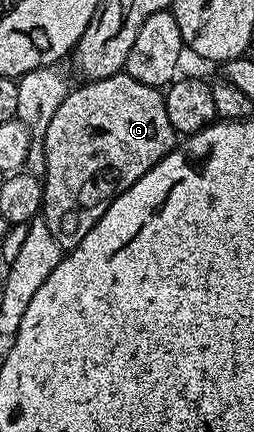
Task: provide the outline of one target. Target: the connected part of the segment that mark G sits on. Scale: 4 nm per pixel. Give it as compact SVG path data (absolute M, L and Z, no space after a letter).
M124 73L91 79L80 85L82 87L74 86L63 105L55 109L44 137L43 218L47 229L51 229L51 237L59 241L62 249L78 247L109 206L160 159L167 157L179 139L171 125L171 117L167 117L164 94L158 88L143 85L143 81L135 81L135 77Z

